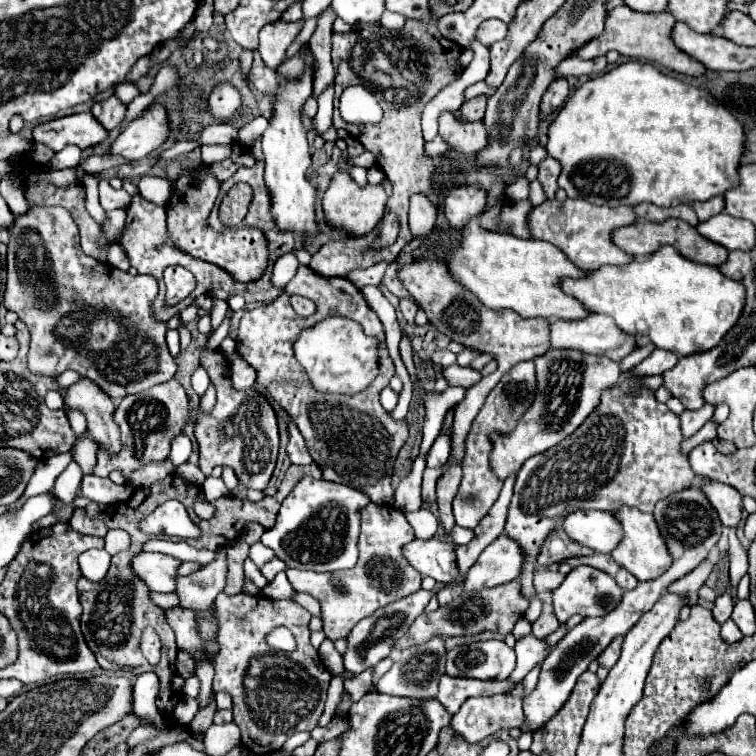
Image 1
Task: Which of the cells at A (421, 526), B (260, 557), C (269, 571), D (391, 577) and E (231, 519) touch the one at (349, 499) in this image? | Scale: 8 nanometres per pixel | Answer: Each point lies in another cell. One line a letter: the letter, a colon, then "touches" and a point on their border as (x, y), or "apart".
A: apart
B: touches (269, 547)
C: touches (283, 561)
D: touches (343, 568)
E: touches (289, 493)

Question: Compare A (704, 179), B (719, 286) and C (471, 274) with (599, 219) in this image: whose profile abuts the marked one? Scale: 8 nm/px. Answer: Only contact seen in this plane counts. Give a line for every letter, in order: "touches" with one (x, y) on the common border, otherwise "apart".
A: touches (600, 205)
B: touches (609, 264)
C: touches (561, 251)

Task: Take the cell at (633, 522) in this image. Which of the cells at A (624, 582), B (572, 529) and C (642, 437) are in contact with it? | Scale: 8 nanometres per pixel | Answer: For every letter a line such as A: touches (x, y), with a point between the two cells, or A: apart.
A: touches (630, 573)
B: touches (621, 529)
C: touches (633, 507)

